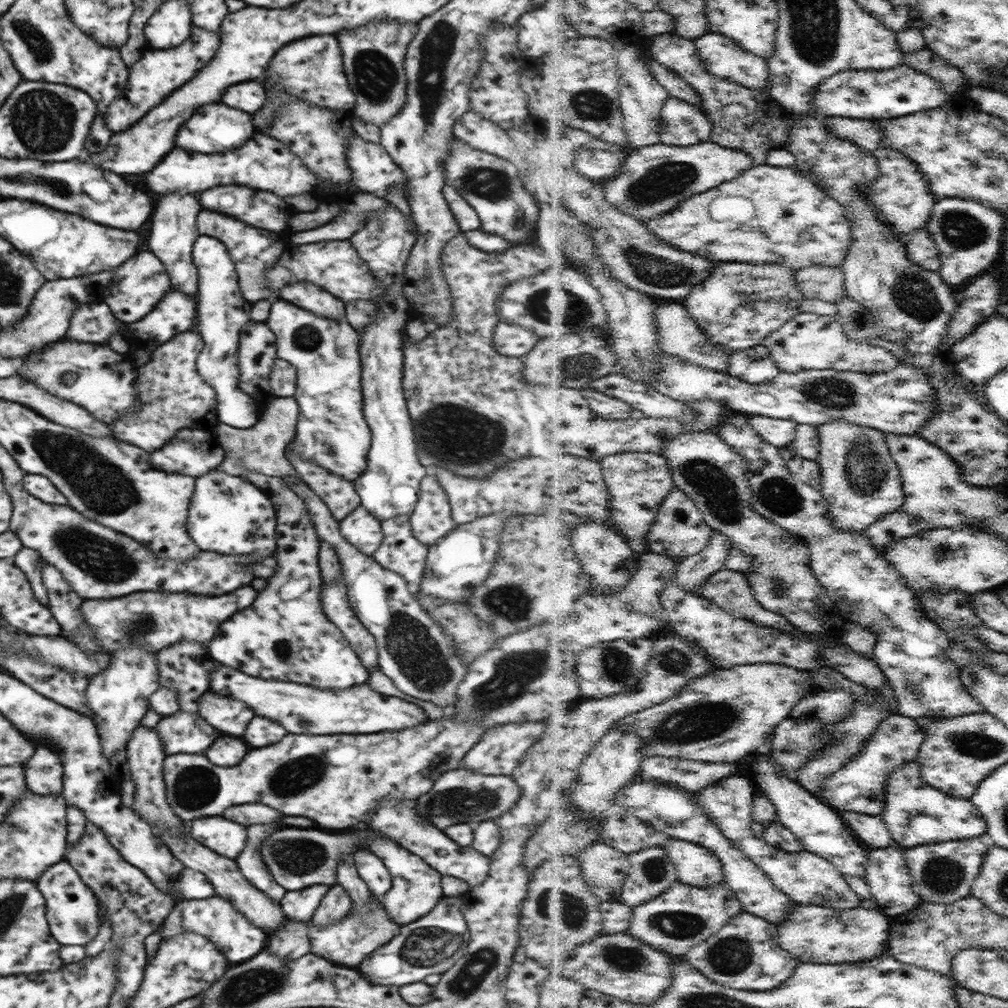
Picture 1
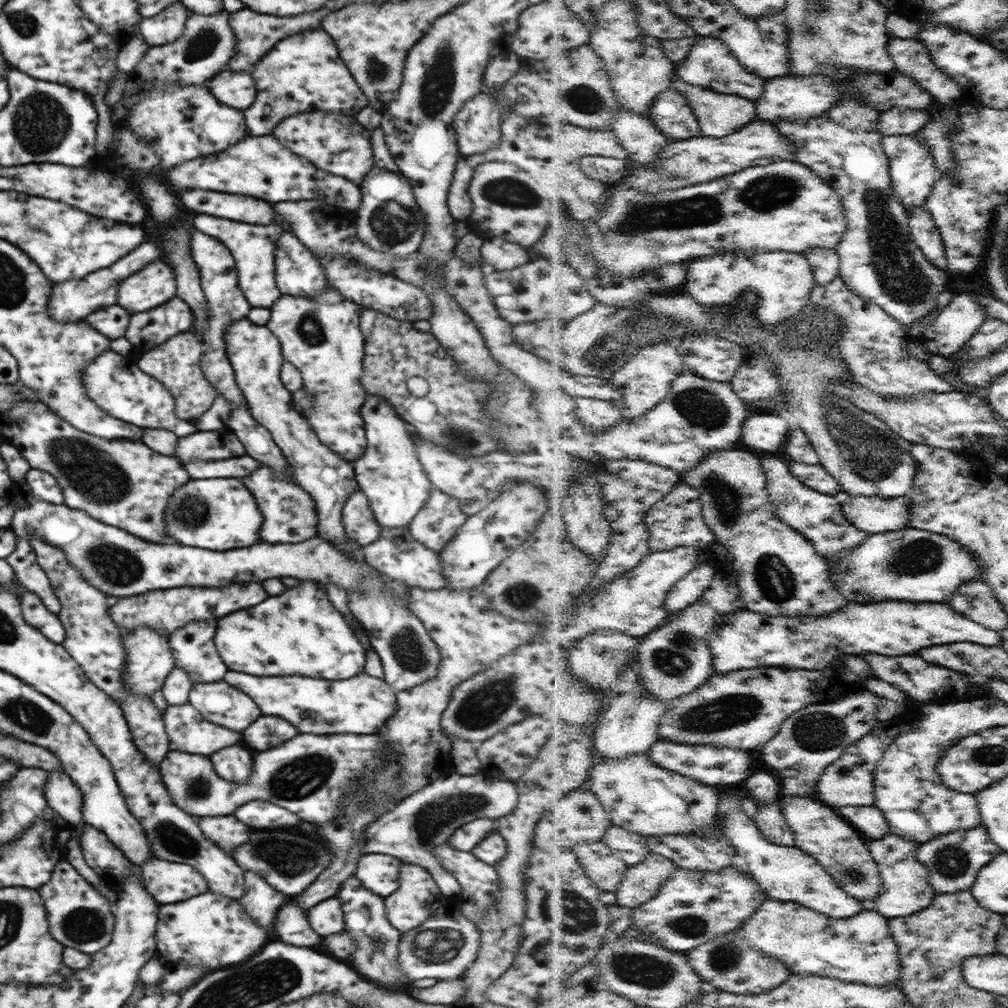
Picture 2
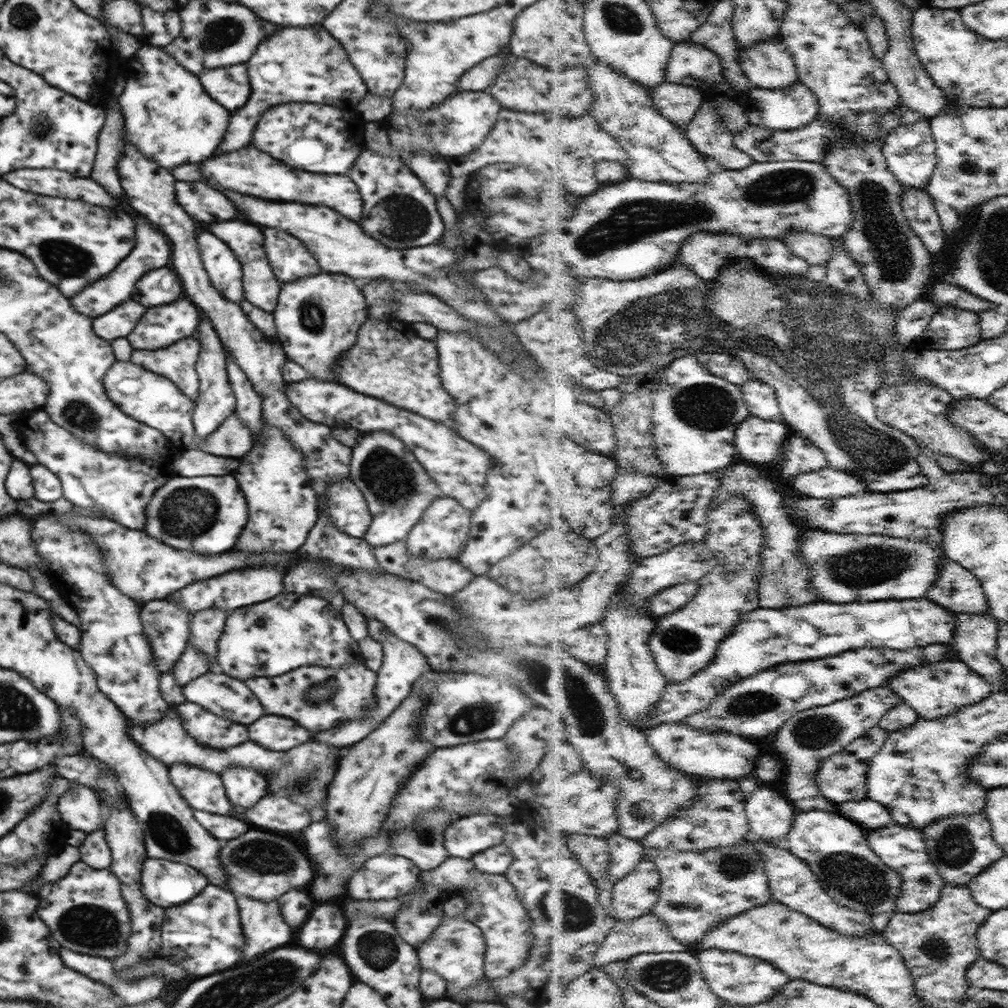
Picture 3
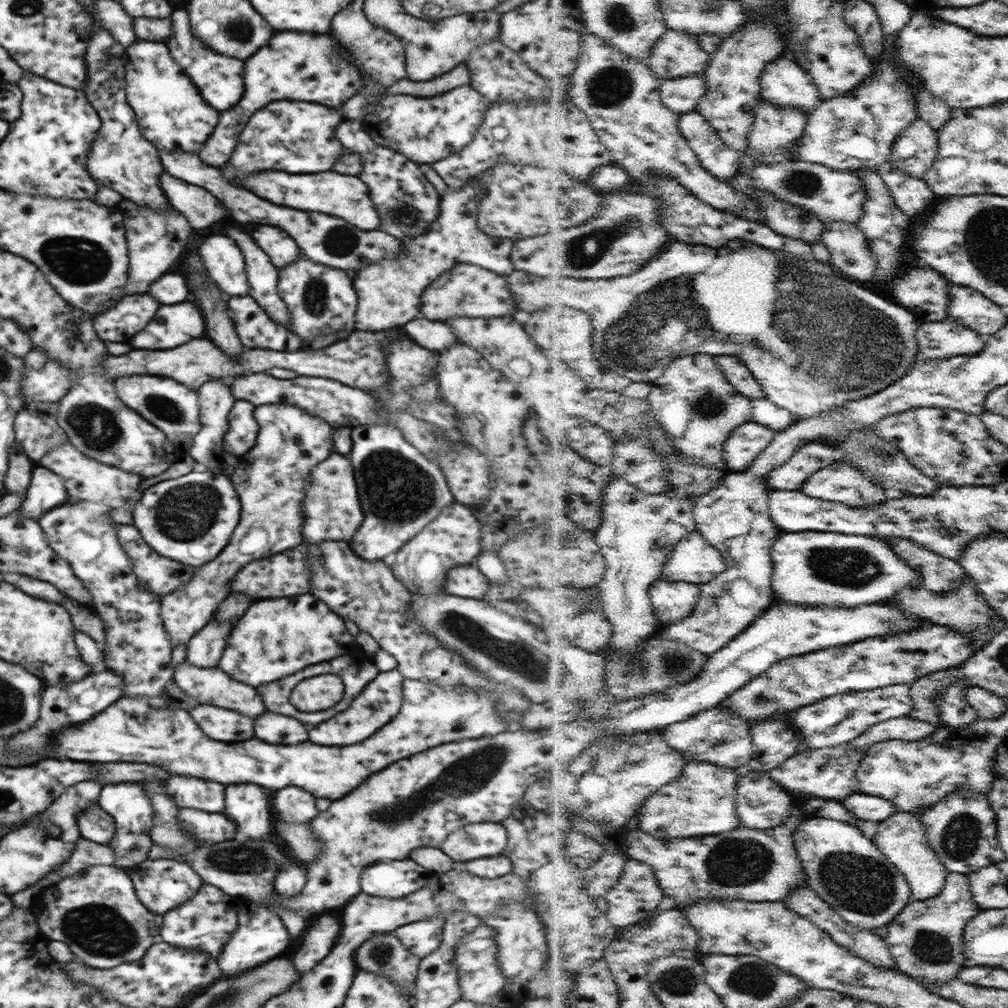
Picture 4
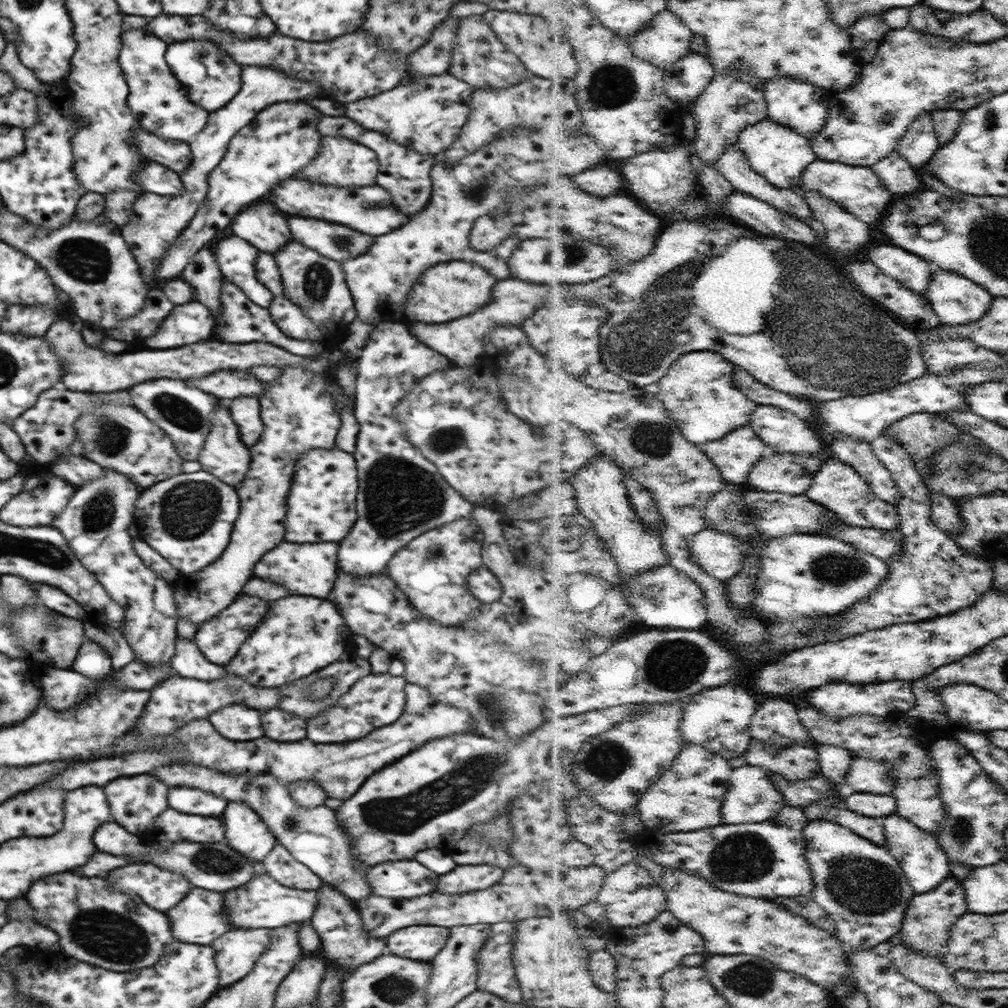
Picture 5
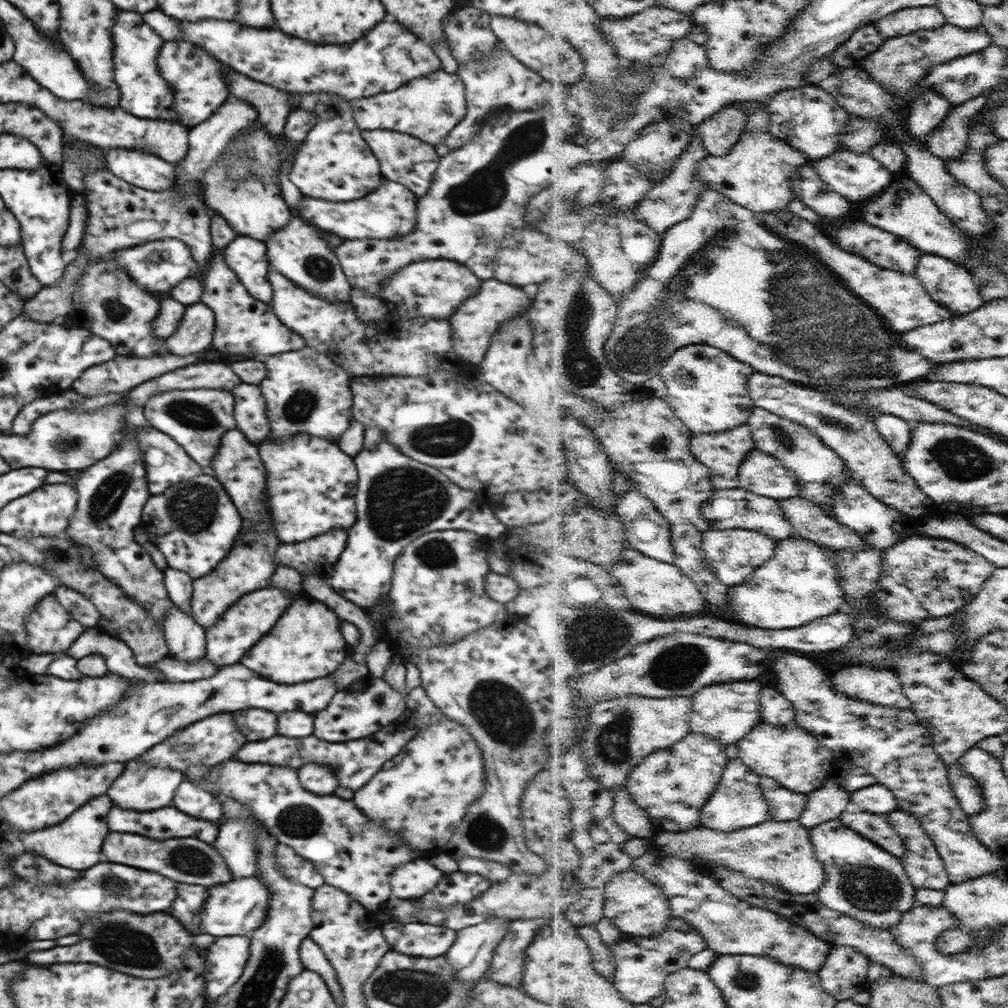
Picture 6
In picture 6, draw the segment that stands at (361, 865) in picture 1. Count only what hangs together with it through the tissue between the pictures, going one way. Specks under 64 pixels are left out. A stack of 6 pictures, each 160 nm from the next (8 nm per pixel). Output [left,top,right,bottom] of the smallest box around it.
[389,860,444,900]

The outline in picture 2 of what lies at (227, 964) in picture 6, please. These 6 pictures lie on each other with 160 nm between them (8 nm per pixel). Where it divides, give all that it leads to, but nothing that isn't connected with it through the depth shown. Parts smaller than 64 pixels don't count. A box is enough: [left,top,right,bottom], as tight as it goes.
[239,871,288,938]

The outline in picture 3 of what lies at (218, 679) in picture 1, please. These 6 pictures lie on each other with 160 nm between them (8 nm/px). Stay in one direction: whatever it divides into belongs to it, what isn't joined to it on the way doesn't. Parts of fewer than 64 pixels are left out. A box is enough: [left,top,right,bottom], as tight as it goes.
[244,662,377,732]

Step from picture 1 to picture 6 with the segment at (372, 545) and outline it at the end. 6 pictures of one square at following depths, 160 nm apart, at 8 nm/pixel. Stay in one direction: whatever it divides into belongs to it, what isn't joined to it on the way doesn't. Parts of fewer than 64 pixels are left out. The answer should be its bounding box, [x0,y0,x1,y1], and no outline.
[258,434,357,543]

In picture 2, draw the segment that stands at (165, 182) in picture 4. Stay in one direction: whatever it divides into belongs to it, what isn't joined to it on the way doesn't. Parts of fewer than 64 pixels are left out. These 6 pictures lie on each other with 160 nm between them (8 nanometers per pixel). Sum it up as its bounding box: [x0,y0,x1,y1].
[182,190,274,224]

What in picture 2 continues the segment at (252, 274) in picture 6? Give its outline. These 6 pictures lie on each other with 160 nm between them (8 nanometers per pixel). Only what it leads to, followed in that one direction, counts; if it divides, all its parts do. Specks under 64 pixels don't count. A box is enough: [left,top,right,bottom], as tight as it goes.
[191,232,251,409]

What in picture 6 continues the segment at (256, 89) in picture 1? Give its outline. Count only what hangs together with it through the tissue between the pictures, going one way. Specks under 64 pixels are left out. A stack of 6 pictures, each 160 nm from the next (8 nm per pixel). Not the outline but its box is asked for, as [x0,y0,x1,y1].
[157,40,232,127]

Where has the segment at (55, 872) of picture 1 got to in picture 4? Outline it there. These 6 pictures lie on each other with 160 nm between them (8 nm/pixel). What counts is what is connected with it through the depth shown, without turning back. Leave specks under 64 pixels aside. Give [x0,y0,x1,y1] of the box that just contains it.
[33,865,163,969]

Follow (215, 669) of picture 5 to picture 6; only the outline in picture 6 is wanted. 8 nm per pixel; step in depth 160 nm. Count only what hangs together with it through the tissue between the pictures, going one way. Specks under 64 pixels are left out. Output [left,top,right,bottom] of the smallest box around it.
[162,605,205,662]

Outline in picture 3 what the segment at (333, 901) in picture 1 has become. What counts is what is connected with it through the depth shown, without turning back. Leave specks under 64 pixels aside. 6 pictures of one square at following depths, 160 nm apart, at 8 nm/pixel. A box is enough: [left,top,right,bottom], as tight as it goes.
[298,903,348,954]

